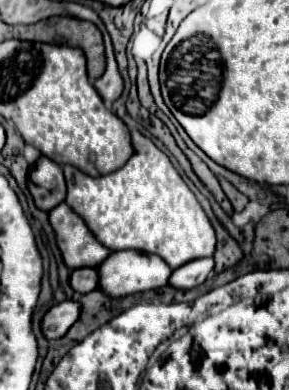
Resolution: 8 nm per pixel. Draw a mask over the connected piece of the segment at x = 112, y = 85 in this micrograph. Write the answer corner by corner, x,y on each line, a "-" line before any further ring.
107,47
105,55
107,55
107,69
105,69
103,77
99,77
95,81
95,89
101,95
101,99
105,101
107,109
111,109
111,105
123,93
123,77
121,77
121,73
117,69
117,61
115,61
115,55
113,55
111,47

